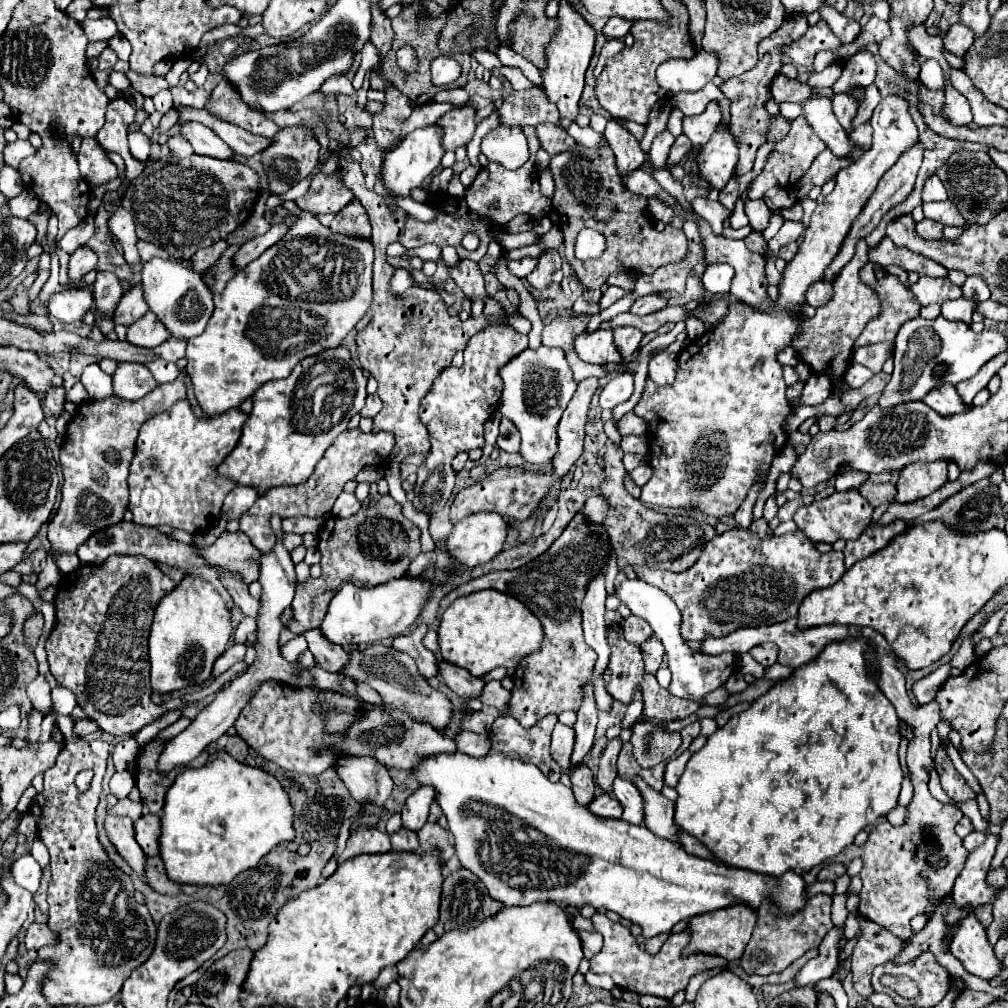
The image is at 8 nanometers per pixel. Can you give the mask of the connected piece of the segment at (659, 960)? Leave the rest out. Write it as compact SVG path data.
M604 913L592 915L590 921L594 925L594 931L598 931L604 937L602 951L590 959L590 971L608 973L614 979L616 987L620 987L624 991L672 999L676 991L686 989L690 977L694 977L696 973L704 973L704 971L710 971L714 967L726 967L726 961L722 957L714 957L714 955L690 955L684 959L680 953L682 953L684 945L688 945L688 937L690 937L688 931L670 935L666 939L666 943L662 945L662 949L656 955L650 955L648 951L640 949L636 939L630 935L628 927L610 921Z

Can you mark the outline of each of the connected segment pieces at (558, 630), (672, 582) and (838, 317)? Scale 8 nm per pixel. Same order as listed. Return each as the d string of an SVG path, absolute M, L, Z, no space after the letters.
M576 515L564 529L564 533L552 543L552 547L538 559L514 571L492 571L488 575L476 577L450 591L440 601L438 615L442 615L444 609L462 595L482 589L496 589L524 603L540 619L544 641L536 653L528 653L528 657L518 663L516 673L512 675L514 689L510 699L510 715L522 727L536 725L548 713L560 715L562 711L576 713L580 709L584 685L588 683L592 665L596 663L596 652L588 649L588 643L584 641L580 605L588 579L600 569L604 571L604 561L610 551L608 543L608 535L604 531L598 531L598 525L588 525L582 517Z
M730 529L704 545L700 559L682 573L652 567L632 567L638 579L668 593L682 615L680 635L684 641L704 641L706 637L728 635L738 627L758 627L786 621L798 613L808 593L832 587L844 575L844 553L820 553L802 533L772 535L760 539L748 529Z
M858 241L856 245L856 255L852 257L850 263L846 263L846 267L838 273L838 277L834 279L834 297L830 303L826 303L824 307L816 309L814 317L806 317L804 319L804 333L800 333L796 337L794 349L798 351L800 359L814 371L814 373L822 373L822 375L832 375L832 379L836 381L836 393L846 389L846 383L842 381L844 371L848 369L850 363L850 355L852 355L852 345L856 341L856 337L862 333L864 325L868 321L872 321L872 317L876 317L876 313L880 313L880 299L874 293L872 287L868 287L862 279L860 279L860 269L868 263L868 245L866 241Z

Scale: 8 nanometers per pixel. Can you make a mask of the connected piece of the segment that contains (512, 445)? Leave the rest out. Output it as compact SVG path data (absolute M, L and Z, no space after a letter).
M508 419L500 421L500 435L498 435L496 445L506 453L518 453L520 451L520 433Z

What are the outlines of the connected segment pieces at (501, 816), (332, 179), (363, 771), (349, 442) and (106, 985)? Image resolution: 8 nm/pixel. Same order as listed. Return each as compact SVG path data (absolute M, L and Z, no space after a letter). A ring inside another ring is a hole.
M460 751L442 753L424 757L416 767L412 767L412 775L420 785L432 785L436 789L436 803L448 819L448 829L454 835L454 849L460 863L482 879L492 899L504 903L506 907L530 905L536 901L556 901L570 907L592 903L596 909L604 907L616 911L622 919L640 925L644 937L654 937L670 933L670 927L678 921L730 905L744 903L758 911L766 901L766 879L770 887L768 903L772 915L794 915L802 911L808 901L804 879L792 871L780 877L766 877L748 869L734 869L688 855L678 843L656 837L644 825L594 815L588 807L574 799L570 787L552 783L536 765L520 759L496 753L488 753L480 759ZM576 857L588 857L586 867L578 875Z
M312 173L312 183L310 189L304 197L296 199L296 205L300 211L312 213L312 215L322 215L322 213L338 213L344 205L352 201L352 193L342 185L340 173L334 175L324 175Z
M348 755L338 757L336 765L334 765L334 771L344 781L350 795L360 803L368 801L368 803L374 803L374 805L384 805L384 801L390 797L392 787L394 787L392 779L388 775L388 769L384 765L380 765L380 761L376 761L372 757L348 757Z
M358 429L352 431L344 431L340 433L340 437L336 437L336 441L328 447L324 459L320 459L320 463L316 465L312 477L300 485L284 485L284 487L276 487L270 489L268 493L264 493L250 511L246 511L240 517L240 531L248 535L248 539L252 541L254 547L258 547L260 551L272 551L274 547L274 535L266 535L266 533L274 533L270 529L270 515L278 513L280 517L298 517L298 515L308 515L308 517L322 517L324 513L328 513L336 501L336 497L340 495L342 487L346 481L354 479L358 475L360 469L364 469L366 465L378 465L384 467L388 465L388 457L394 449L394 435L392 433L360 433Z
M72 739L66 741L64 749L60 751L56 765L44 773L44 789L36 793L30 815L36 819L38 839L48 847L50 861L52 861L52 879L48 885L48 905L50 905L50 929L58 931L60 943L54 947L44 947L38 951L36 961L50 961L52 969L46 975L46 981L42 981L42 993L48 1005L52 1007L68 1007L68 1005L100 1005L112 999L120 993L120 987L124 979L142 965L156 941L156 925L148 913L146 905L136 903L134 899L134 885L132 879L122 873L106 855L104 847L98 841L98 829L96 829L96 805L98 795L102 789L102 777L106 773L106 761L108 761L108 743L96 739L96 741L84 741L84 739ZM82 769L94 769L96 771L96 785L90 787L90 791L80 793L74 785L76 773Z

